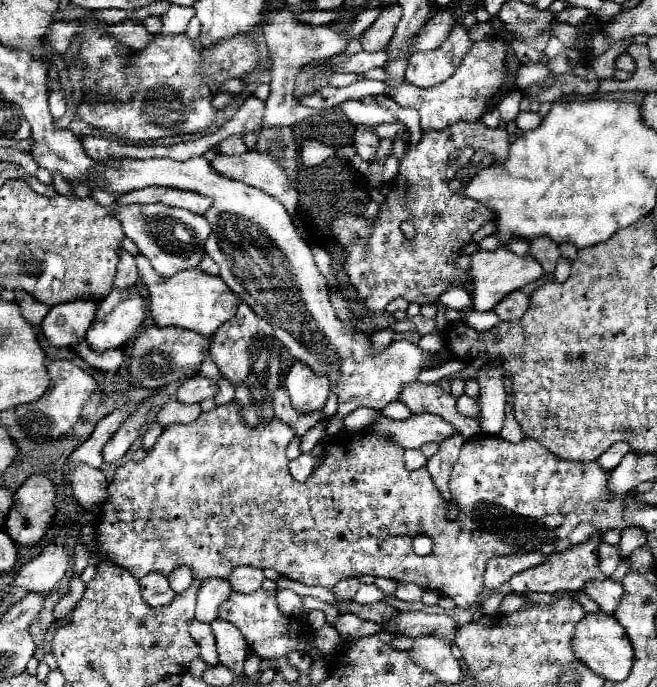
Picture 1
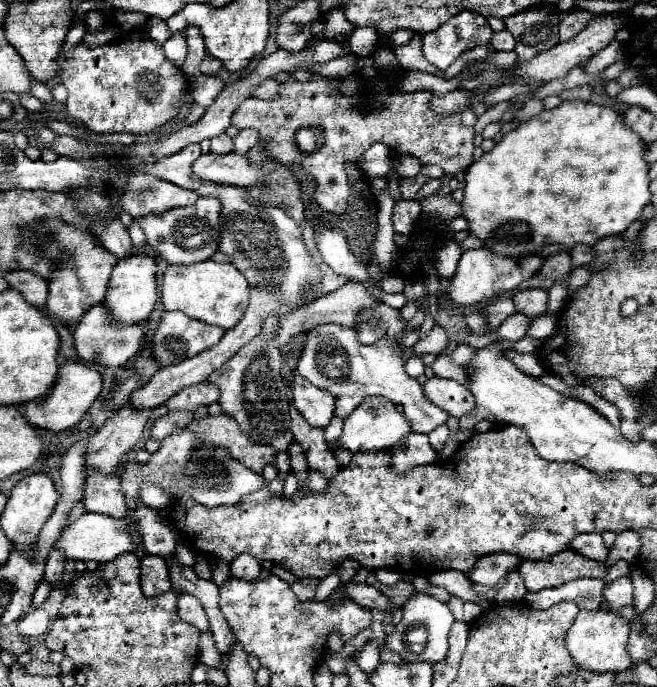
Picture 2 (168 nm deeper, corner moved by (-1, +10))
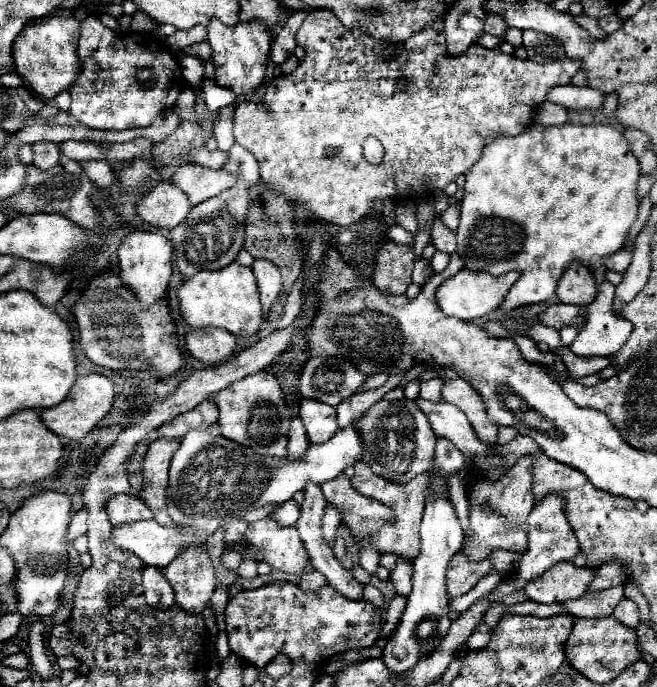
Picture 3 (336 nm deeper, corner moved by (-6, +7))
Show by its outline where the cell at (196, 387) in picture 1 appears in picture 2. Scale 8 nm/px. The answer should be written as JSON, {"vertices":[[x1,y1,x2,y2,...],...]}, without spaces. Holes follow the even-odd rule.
{"vertices":[[202,382,202,384,196,384,196,386,188,386,184,390,180,390,178,394,174,394,166,406,168,410,190,410,190,412,196,412,200,406,204,404,212,404,220,398,220,390,216,384,212,382]]}

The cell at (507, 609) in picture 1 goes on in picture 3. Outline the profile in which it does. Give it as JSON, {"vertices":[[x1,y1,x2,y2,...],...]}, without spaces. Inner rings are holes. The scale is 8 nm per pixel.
{"vertices":[[619,585,619,587,611,587,607,591,597,591,591,595,585,593,583,597,579,597,571,603,563,603,563,605,573,617,599,619,599,617,609,617,623,597,625,597,623,585]]}

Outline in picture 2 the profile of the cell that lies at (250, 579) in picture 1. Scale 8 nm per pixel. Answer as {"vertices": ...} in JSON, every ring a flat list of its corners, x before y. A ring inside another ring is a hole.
{"vertices":[[240,554,230,562,230,574,240,580,256,580,262,572,260,562,250,554]]}

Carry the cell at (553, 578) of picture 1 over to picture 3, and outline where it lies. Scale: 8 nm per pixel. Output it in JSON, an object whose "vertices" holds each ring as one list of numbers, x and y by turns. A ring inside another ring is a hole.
{"vertices":[[561,561,549,567,539,579,527,583,525,595,537,603,565,603,579,599,595,571,587,567,577,567,571,561]]}

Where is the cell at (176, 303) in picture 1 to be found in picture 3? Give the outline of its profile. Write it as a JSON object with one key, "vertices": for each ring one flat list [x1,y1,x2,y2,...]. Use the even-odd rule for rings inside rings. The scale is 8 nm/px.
{"vertices":[[237,261,227,265,225,269,219,269,219,271,199,271,199,273,195,273,191,279,187,279,177,289,177,299,179,299,179,305,181,305,183,319,191,327,221,327,221,329,239,337,239,335,255,335,261,329,261,323,263,323,263,307,261,307,261,301,259,301,259,289,257,289,255,275,253,275,251,267,243,267]]}

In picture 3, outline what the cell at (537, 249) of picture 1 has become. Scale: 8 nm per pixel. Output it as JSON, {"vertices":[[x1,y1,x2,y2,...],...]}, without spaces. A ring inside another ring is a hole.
{"vertices":[[571,263,563,273,563,279,557,287,557,297,561,303,571,305,589,305,597,295,597,285,591,271,581,263]]}

